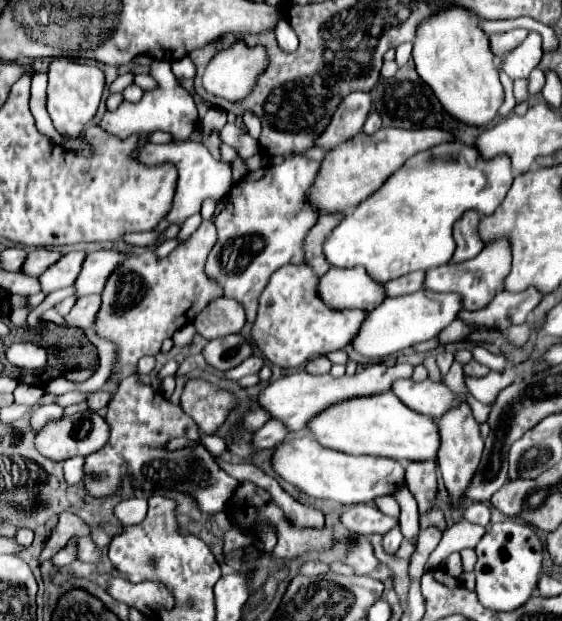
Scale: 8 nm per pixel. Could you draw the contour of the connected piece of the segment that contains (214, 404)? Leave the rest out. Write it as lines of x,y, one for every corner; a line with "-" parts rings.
189,380
181,396
181,408
205,434
213,434
225,422
233,406
235,400
229,392
217,390
203,380

